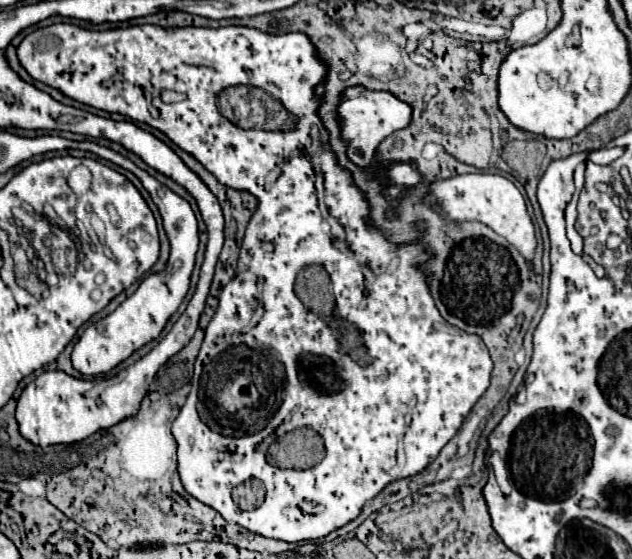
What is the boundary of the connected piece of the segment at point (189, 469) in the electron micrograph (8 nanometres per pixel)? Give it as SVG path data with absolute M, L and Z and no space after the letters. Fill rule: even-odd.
M52 24L28 34L22 40L22 44L16 48L16 54L22 68L34 80L44 82L60 90L64 96L88 104L92 108L106 110L110 114L122 114L136 122L144 122L160 130L178 148L194 156L210 174L216 176L218 182L234 184L232 188L246 190L258 200L256 212L248 222L246 236L240 248L236 276L224 286L220 294L218 310L206 328L206 336L194 364L192 390L178 418L172 424L172 434L178 442L178 474L190 496L212 506L216 512L220 512L224 520L240 524L254 534L284 540L284 542L318 540L342 528L350 520L354 520L360 514L362 506L368 500L372 500L386 484L422 472L438 456L444 444L458 432L464 416L472 410L476 400L488 388L492 360L488 356L484 342L478 336L468 336L456 326L450 326L436 310L436 304L424 282L422 264L428 260L428 254L424 254L424 246L408 244L394 248L378 232L370 230L364 222L364 216L368 214L364 194L354 184L350 172L339 166L331 148L326 148L319 156L324 176L324 202L330 214L346 230L346 252L332 248L330 226L326 224L326 220L320 216L318 210L318 198L314 188L316 170L308 154L312 150L314 140L322 140L322 142L328 140L328 134L322 128L320 118L316 116L318 102L312 94L312 88L324 78L326 68L314 56L314 46L304 34L294 32L286 36L272 36L244 26L226 26L218 30L188 26L188 28L166 30L160 26L142 24L142 26L112 28L112 30L86 30L76 24ZM238 84L258 86L268 94L272 94L276 100L280 100L286 112L294 116L296 120L294 128L272 130L272 132L242 130L232 122L228 122L218 112L214 96L224 88ZM162 88L184 92L186 98L180 104L168 104L166 110L160 110L158 106L156 108L158 116L152 116L148 106L148 94L152 96L152 104L156 104L154 98ZM364 260L372 264L370 268L372 276L364 276L364 266L362 266ZM392 262L396 264L396 270L388 272L388 264ZM312 264L324 266L326 272L330 274L334 282L334 296L336 296L334 320L340 318L358 330L366 348L368 364L360 364L350 354L338 350L336 328L330 326L330 320L324 320L308 311L296 298L294 278L302 268ZM302 354L318 354L318 356L302 356ZM324 356L328 356L338 366L338 378L344 382L344 388L336 396L320 394L320 390L332 392L332 388L336 388L332 376L334 370L326 372ZM198 386L200 388L230 386L230 400L234 408L232 410L222 410L222 406L220 410L212 408L206 410L208 418L202 418L214 432L198 416L196 410ZM252 412L258 418L260 432L240 436L246 430L254 430L250 422L244 422L248 418L242 418L244 414L248 416ZM272 420L276 420L276 428L268 426L272 424ZM294 428L306 430L306 452L300 452L300 456L286 456L286 452L274 452L272 456L268 456L268 462L272 464L270 466L266 462L268 446L280 434ZM280 468L308 468L308 470L280 470Z

